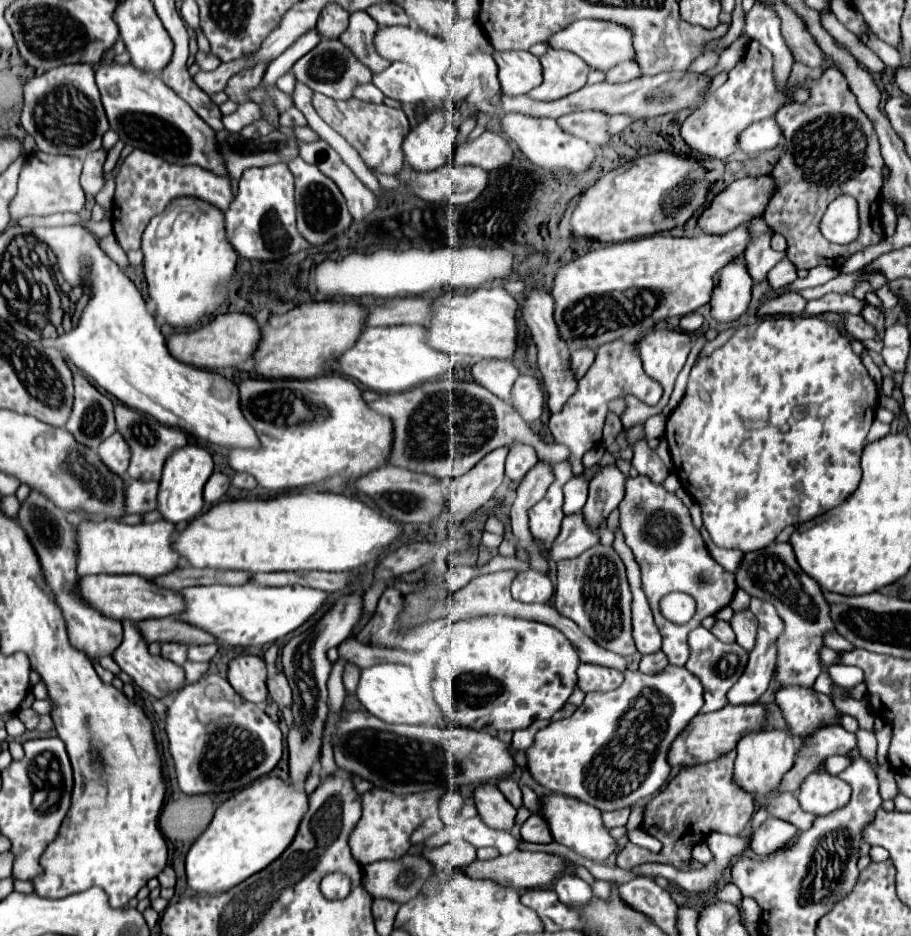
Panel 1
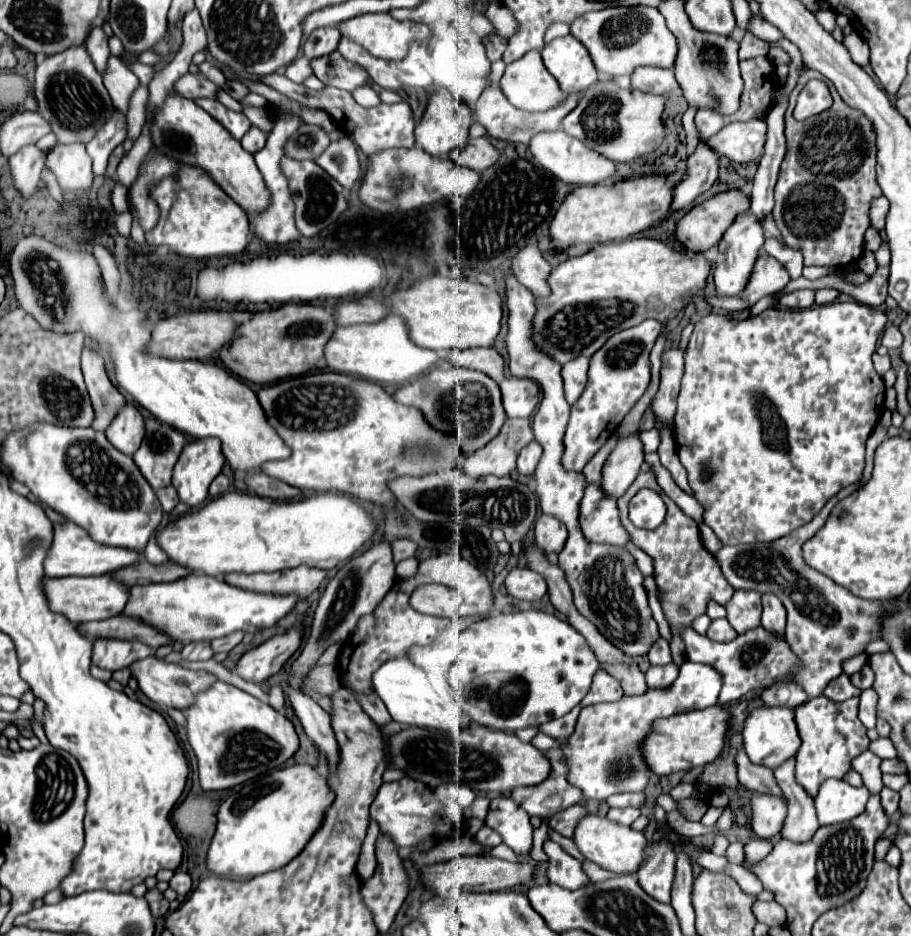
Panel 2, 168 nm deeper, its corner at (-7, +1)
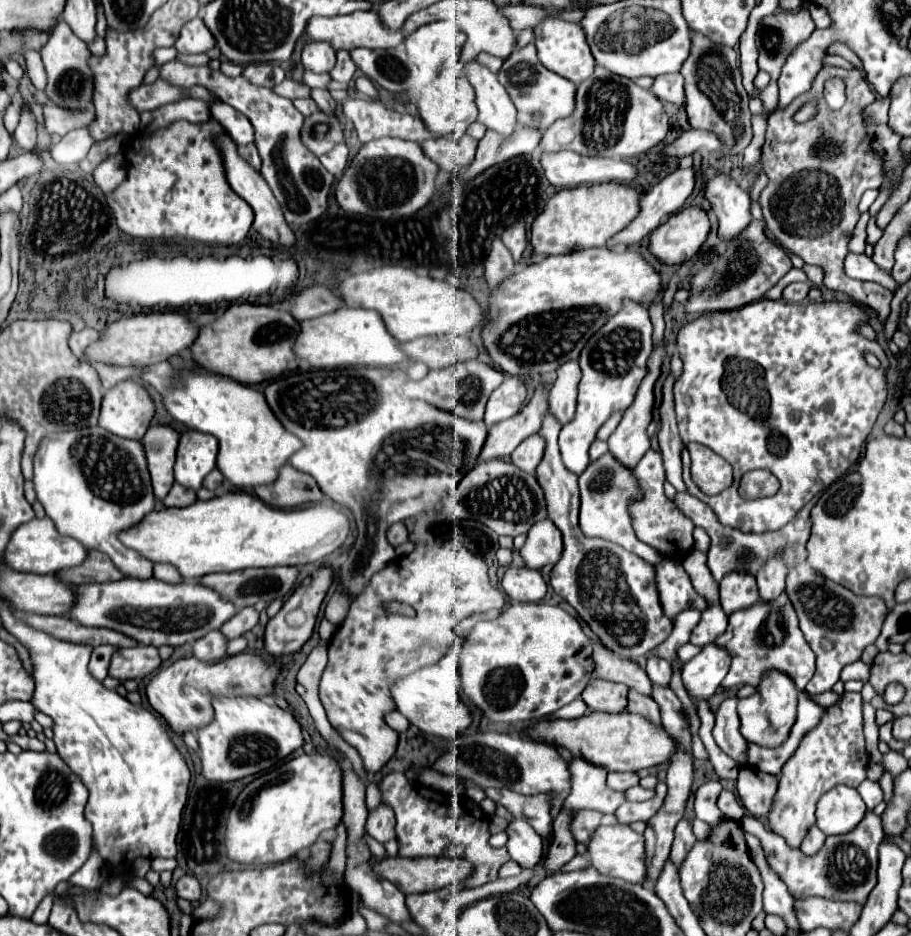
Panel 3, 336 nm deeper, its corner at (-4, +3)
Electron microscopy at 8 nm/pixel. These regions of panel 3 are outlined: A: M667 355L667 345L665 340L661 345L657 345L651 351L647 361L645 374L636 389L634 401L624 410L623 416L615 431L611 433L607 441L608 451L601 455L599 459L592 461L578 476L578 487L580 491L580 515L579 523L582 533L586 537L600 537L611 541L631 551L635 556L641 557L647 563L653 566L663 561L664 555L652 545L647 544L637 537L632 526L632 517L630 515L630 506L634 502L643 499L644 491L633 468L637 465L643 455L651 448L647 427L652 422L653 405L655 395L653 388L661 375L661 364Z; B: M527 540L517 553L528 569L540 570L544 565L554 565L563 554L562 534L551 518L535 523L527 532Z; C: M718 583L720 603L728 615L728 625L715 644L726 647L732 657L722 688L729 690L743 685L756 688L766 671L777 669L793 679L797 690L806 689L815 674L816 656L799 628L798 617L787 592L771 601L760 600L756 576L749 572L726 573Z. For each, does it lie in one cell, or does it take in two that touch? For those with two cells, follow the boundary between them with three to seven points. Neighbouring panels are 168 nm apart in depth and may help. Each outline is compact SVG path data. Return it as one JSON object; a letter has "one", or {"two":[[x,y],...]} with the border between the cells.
{"A":{"two":[[608,450],[620,461],[632,469]]},"B":"one","C":{"two":[[759,600],[734,610],[729,616]]}}

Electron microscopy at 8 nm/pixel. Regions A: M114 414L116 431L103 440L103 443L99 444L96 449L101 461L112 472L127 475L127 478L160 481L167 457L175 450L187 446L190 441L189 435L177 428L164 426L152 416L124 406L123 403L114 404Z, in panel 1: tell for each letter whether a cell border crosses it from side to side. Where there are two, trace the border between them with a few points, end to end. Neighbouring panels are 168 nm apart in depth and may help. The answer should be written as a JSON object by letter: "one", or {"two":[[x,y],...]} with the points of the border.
{"A":{"two":[[116,431],[122,436],[130,449],[126,474]]}}

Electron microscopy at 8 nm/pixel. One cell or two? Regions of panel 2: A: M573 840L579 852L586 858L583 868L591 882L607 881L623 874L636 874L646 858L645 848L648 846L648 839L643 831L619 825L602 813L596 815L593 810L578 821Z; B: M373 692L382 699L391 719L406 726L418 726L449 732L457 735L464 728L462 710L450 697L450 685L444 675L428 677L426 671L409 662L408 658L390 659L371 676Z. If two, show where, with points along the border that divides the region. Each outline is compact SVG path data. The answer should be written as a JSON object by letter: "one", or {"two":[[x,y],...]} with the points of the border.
{"A":{"two":[[586,860],[612,870],[617,875]]},"B":"one"}

